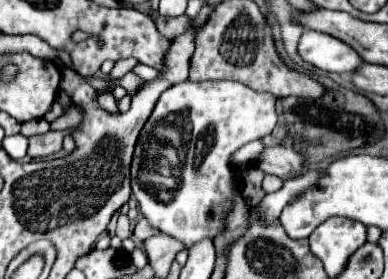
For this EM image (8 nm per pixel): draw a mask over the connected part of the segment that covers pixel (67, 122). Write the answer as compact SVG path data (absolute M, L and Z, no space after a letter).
M70 106L70 110L66 110L66 114L62 118L58 118L56 122L52 122L52 130L66 130L66 128L74 128L82 122L82 110L78 106Z

